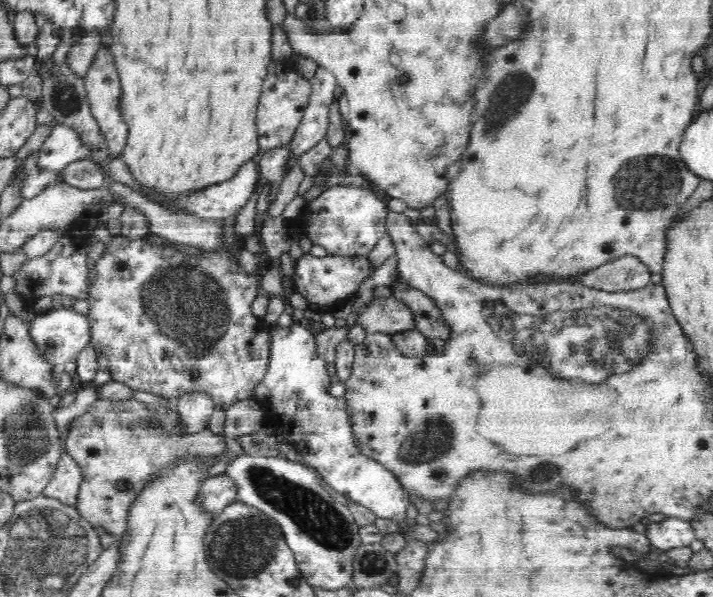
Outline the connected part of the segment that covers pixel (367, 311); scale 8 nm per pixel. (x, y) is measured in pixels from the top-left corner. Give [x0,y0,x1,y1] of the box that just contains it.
[355,297,412,334]

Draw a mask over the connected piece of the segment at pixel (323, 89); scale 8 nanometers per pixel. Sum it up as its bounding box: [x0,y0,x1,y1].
[289,67,337,158]

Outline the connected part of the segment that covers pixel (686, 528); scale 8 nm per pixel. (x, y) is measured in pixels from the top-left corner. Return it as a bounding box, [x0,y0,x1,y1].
[645,519,697,551]

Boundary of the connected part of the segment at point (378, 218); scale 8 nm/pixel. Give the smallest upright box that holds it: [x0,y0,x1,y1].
[303,185,387,259]

